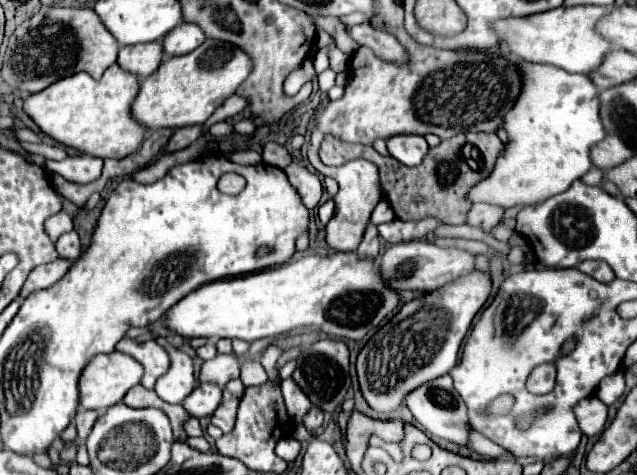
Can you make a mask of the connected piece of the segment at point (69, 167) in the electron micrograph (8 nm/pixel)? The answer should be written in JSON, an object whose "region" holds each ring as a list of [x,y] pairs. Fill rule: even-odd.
{"region":[[[79,153],[77,157],[69,157],[63,161],[46,160],[46,169],[63,175],[69,181],[75,183],[91,183],[95,179],[99,179],[101,169],[103,169],[103,159],[87,155],[87,153]]]}

